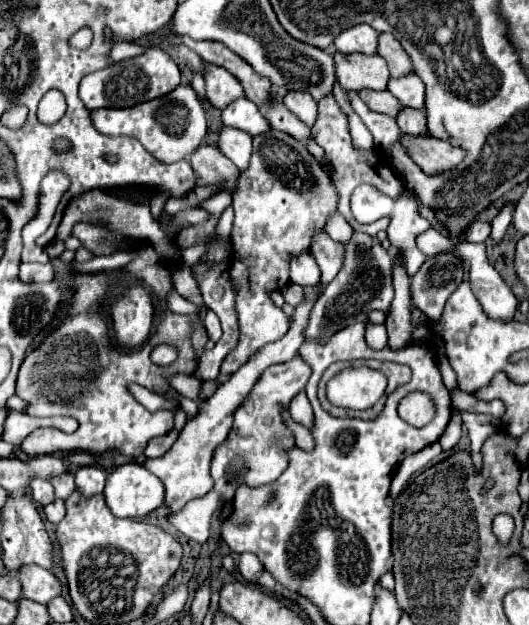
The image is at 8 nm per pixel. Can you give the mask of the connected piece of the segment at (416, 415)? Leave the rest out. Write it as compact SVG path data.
M414 391L404 396L398 404L398 414L402 416L402 420L406 420L408 424L416 424L416 428L422 428L424 424L428 424L434 418L434 402L429 395Z

